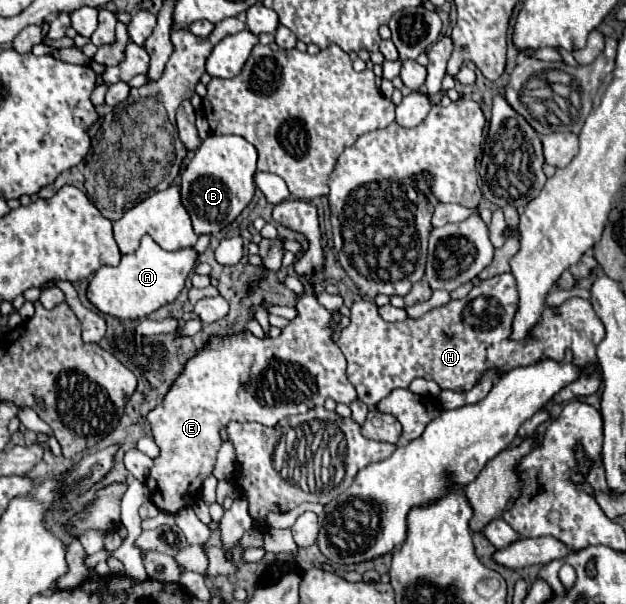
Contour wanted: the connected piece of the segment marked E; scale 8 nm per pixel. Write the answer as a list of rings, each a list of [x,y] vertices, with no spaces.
[[[313,294],[301,296],[297,302],[297,310],[299,310],[299,316],[291,320],[287,328],[283,328],[279,338],[259,340],[251,332],[239,332],[239,334],[233,334],[231,338],[217,338],[217,336],[211,338],[209,346],[185,364],[181,378],[165,396],[161,406],[149,412],[147,420],[153,426],[153,438],[161,454],[159,458],[153,460],[155,466],[151,468],[151,474],[147,478],[147,488],[151,490],[153,502],[159,510],[175,514],[185,506],[193,506],[201,498],[201,484],[211,474],[215,456],[221,446],[221,430],[231,420],[275,426],[279,420],[287,416],[305,414],[315,406],[323,406],[327,398],[333,398],[335,402],[343,402],[343,404],[351,404],[353,400],[357,400],[357,392],[345,374],[345,366],[347,366],[345,356],[333,340],[333,328],[331,328],[333,312],[323,308]]]

